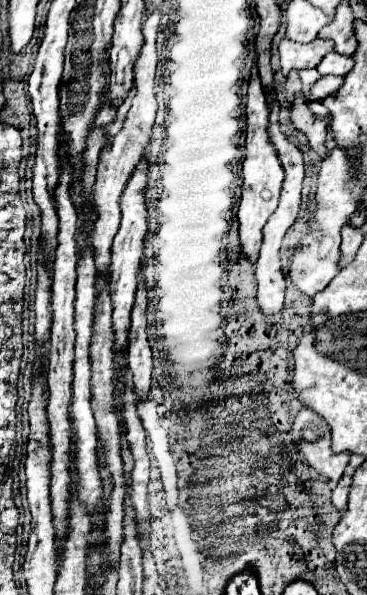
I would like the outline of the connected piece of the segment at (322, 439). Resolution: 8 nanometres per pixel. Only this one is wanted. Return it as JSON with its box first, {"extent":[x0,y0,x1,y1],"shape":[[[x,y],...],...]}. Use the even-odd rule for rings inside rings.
{"extent":[292,407,350,483],"shape":[[[302,407],[294,419],[294,431],[296,437],[292,441],[304,461],[328,481],[338,483],[348,465],[350,453],[334,454],[330,451],[330,429],[326,421],[314,411]]]}

